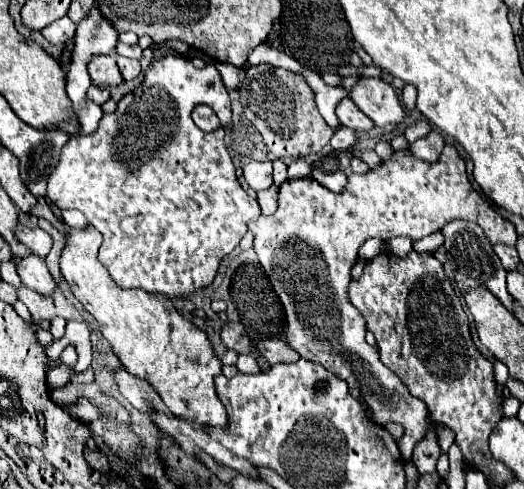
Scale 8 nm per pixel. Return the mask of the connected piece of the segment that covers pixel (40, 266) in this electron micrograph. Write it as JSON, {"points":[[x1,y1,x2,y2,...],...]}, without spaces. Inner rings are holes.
{"points":[[36,255,16,259,16,271,26,287,30,287,42,295,48,295,56,289,56,283,54,283,52,275,48,273,46,263]]}

